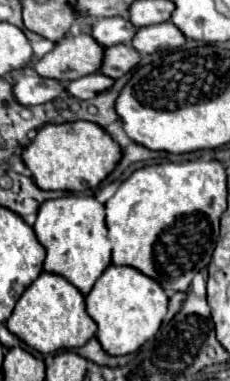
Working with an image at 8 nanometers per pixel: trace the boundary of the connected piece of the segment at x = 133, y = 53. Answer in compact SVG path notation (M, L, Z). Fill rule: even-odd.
M127 44L111 46L105 50L101 74L111 76L111 78L121 78L127 72L131 72L139 64L139 60L141 60L141 56L133 46L127 46Z

